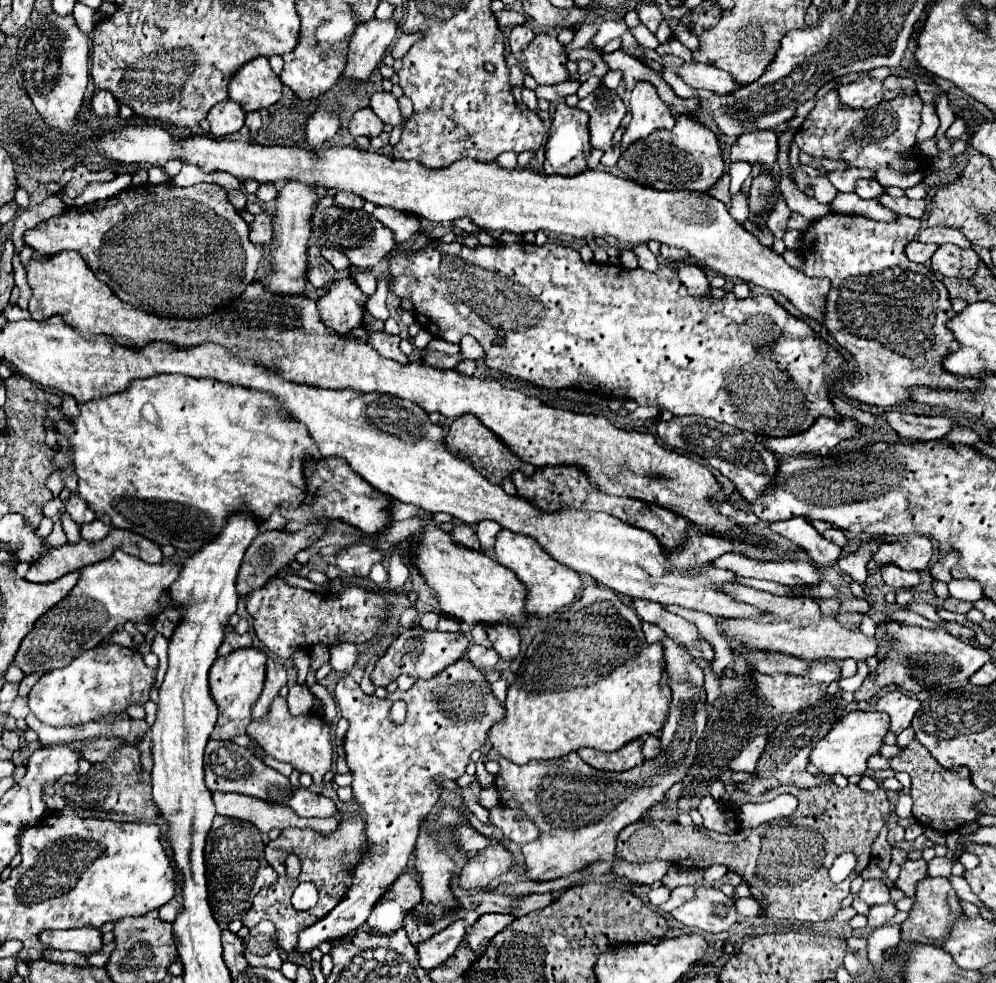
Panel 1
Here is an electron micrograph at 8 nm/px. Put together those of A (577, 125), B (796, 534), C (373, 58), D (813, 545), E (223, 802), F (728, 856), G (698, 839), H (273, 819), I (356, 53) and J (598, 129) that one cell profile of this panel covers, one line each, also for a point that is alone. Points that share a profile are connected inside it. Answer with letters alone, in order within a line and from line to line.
A
B D
C I
E H
F G
J

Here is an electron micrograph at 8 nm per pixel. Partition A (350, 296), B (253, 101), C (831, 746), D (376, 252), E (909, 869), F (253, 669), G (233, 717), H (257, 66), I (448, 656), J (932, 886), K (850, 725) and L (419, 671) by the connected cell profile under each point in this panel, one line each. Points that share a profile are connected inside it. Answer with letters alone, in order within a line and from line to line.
A
B H
C K
D
E
F G
I L
J

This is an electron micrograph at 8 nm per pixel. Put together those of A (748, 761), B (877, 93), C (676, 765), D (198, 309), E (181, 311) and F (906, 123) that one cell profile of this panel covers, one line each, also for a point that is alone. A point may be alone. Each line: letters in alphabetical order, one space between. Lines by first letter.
A
B
C
D E
F

